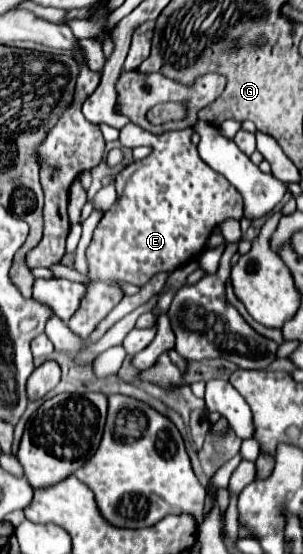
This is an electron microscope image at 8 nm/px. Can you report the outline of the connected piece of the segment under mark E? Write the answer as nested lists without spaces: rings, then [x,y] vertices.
[[[129,122],[121,134],[121,144],[147,144],[152,151],[145,160],[133,162],[123,168],[115,180],[117,186],[117,200],[99,220],[93,240],[87,248],[87,262],[89,262],[89,280],[93,284],[87,286],[87,296],[81,302],[81,308],[68,322],[69,328],[86,340],[97,325],[121,302],[123,292],[111,284],[111,280],[123,280],[131,284],[145,284],[157,272],[171,272],[181,264],[189,262],[195,254],[203,252],[205,240],[215,230],[215,226],[223,224],[229,218],[243,218],[243,198],[235,186],[231,186],[221,174],[211,170],[205,162],[201,162],[195,144],[191,142],[191,128],[171,130],[159,135],[151,134],[143,128]]]

